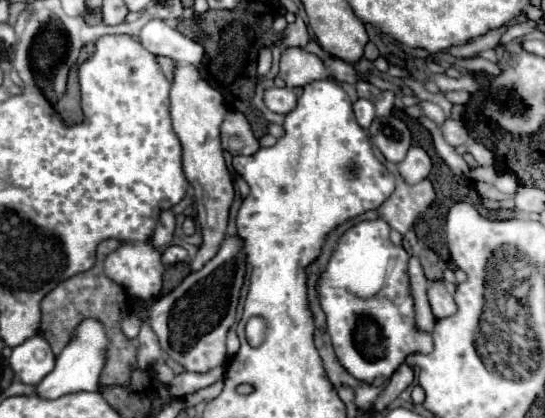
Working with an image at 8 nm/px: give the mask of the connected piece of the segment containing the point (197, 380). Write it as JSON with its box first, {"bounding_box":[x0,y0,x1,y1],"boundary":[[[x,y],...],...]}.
{"bounding_box":[169,368,224,399],"boundary":[[[214,368],[214,370],[204,372],[204,374],[182,372],[170,382],[169,391],[175,399],[178,399],[184,394],[198,392],[200,388],[206,388],[206,386],[210,386],[214,382],[220,382],[220,380],[224,380],[224,368]]]}

